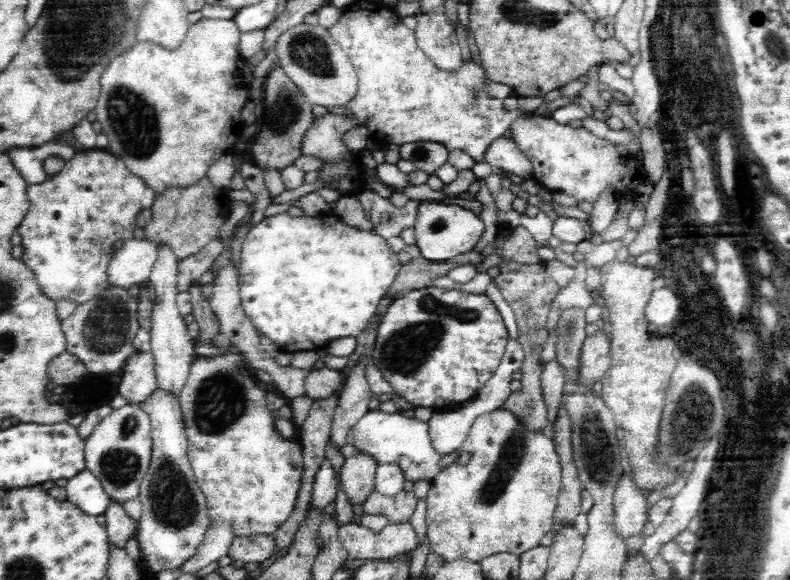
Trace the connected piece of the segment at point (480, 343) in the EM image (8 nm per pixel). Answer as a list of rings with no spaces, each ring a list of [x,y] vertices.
[[[430,286],[427,288],[408,291],[394,299],[392,304],[389,304],[386,314],[382,317],[377,330],[373,348],[374,352],[371,356],[371,360],[380,369],[384,380],[390,382],[395,394],[402,396],[402,398],[406,402],[409,402],[410,405],[440,410],[445,406],[454,403],[463,403],[470,400],[480,390],[480,388],[484,386],[484,383],[493,375],[495,368],[502,360],[507,340],[508,333],[504,321],[502,321],[502,317],[494,303],[492,303],[486,295],[468,295],[460,293],[454,289],[435,288],[434,286]]]

